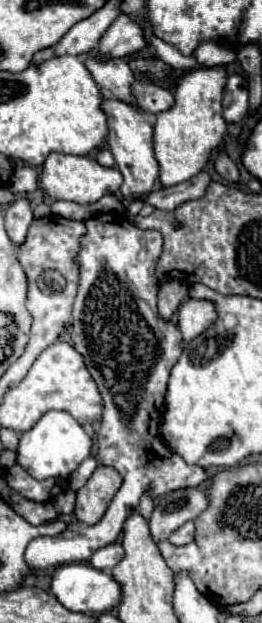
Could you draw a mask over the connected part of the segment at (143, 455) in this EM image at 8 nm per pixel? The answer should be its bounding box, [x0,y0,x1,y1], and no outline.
[25,214,207,570]

